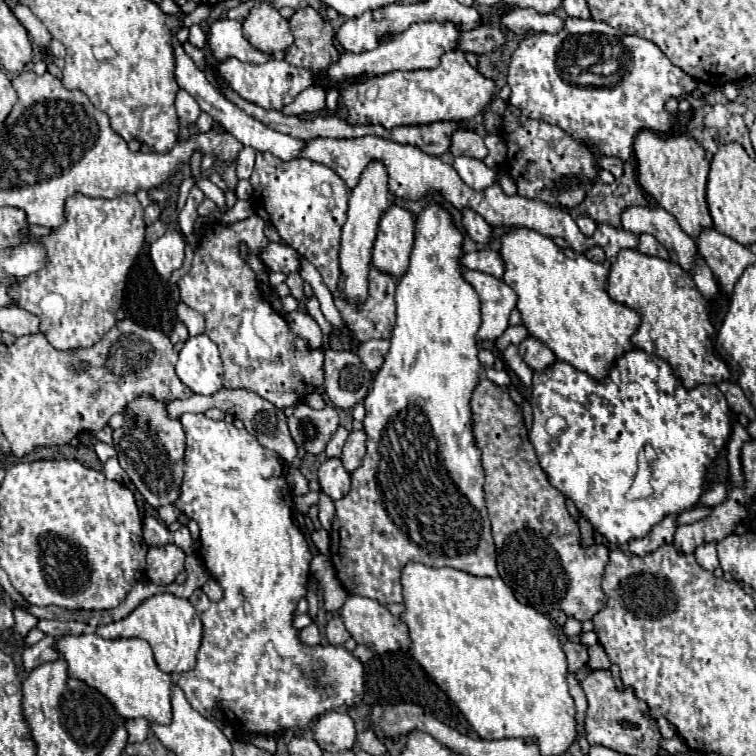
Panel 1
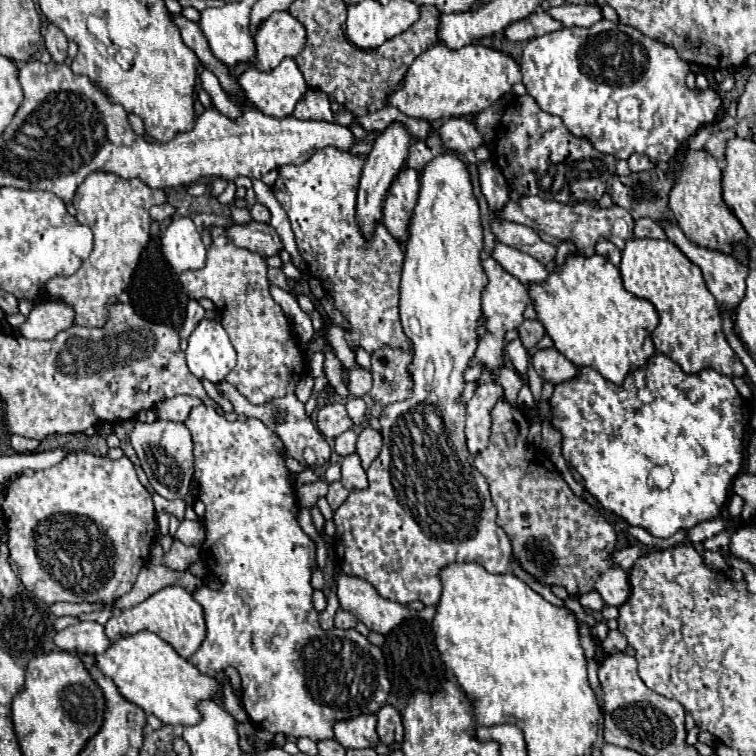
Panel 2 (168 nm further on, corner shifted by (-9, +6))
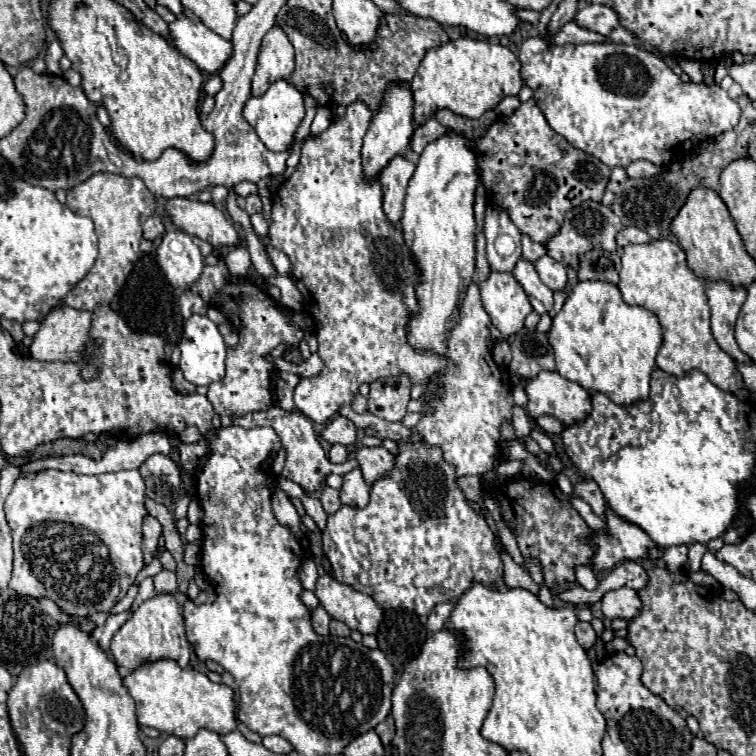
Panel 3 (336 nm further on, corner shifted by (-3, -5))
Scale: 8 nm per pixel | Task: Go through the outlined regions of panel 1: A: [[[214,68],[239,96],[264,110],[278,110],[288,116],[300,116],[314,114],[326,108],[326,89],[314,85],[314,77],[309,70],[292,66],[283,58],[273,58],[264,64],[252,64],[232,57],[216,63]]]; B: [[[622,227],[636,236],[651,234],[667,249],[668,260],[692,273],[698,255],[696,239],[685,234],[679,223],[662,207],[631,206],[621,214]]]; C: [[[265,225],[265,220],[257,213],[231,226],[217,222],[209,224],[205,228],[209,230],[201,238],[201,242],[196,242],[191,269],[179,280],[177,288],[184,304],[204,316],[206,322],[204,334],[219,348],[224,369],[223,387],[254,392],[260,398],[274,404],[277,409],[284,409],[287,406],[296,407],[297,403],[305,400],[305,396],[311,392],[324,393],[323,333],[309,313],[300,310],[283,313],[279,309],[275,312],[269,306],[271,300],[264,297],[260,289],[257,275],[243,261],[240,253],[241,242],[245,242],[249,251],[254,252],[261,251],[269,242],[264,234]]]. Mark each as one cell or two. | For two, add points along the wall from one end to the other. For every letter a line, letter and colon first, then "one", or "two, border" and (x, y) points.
A: two, border (313, 85), (311, 84), (303, 89), (282, 110)
B: one
C: two, border (283, 313), (286, 323), (310, 347), (322, 349)

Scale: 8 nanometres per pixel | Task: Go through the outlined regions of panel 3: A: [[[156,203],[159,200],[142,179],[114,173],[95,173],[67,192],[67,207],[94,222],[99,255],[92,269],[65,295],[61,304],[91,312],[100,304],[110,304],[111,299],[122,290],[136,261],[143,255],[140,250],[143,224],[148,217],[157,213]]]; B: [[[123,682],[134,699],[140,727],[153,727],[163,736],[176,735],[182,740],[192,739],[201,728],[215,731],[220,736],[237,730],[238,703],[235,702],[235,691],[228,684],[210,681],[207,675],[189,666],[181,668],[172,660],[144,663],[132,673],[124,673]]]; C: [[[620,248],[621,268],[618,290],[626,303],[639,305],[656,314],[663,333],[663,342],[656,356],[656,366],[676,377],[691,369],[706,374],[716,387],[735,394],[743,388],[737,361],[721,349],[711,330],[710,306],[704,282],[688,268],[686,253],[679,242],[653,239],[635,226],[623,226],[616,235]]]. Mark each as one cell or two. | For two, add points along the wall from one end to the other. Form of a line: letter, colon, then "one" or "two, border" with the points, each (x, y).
A: one
B: one
C: two, border (651, 240), (627, 244), (621, 250)

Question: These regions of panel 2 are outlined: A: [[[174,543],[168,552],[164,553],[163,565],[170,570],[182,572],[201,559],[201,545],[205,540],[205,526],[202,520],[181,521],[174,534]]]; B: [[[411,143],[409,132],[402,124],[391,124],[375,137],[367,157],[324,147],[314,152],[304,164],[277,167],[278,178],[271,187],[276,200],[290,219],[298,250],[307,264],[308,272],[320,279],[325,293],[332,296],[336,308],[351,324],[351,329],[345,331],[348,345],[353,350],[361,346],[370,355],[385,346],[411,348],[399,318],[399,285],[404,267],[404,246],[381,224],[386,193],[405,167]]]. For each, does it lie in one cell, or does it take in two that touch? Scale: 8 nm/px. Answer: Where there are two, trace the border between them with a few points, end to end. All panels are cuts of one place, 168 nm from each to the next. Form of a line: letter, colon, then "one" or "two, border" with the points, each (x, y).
A: two, border (174, 540), (177, 539), (187, 545), (200, 547)
B: two, border (365, 157), (356, 190), (355, 220), (365, 238), (373, 236), (375, 227), (380, 222)

